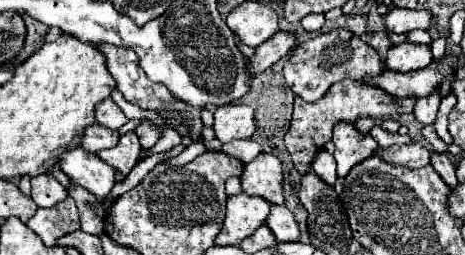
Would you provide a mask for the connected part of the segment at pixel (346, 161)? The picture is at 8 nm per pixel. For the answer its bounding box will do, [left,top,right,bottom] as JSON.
[333,123,379,177]

